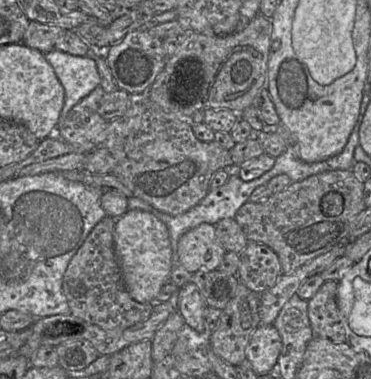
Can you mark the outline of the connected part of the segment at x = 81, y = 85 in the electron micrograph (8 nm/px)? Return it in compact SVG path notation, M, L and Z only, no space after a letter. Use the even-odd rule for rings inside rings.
M57 49L45 54L45 59L65 91L65 99L58 123L62 123L68 112L84 97L100 85L100 76L94 58L76 56Z

